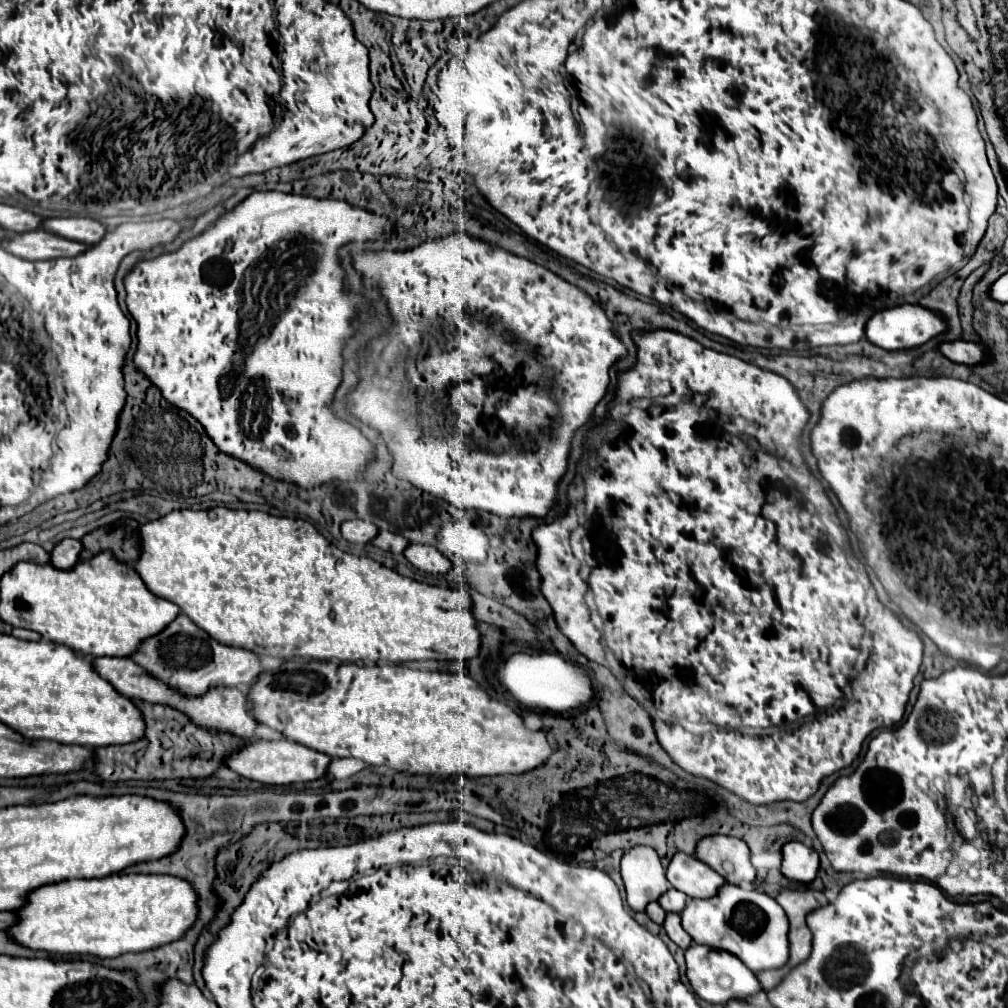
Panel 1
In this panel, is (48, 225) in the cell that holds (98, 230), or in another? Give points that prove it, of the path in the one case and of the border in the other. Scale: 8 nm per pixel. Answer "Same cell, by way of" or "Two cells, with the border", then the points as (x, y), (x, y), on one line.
Same cell, by way of (68, 225)

